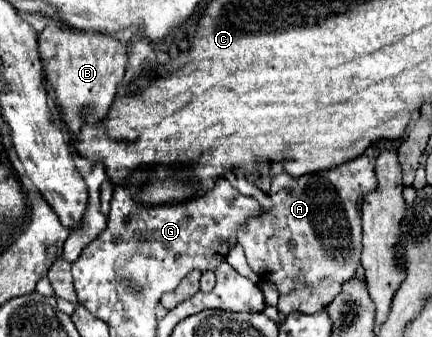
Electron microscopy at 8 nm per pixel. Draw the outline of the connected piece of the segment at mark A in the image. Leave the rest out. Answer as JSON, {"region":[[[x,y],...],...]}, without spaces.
{"region":[[[366,155],[352,159],[350,163],[342,163],[330,171],[320,171],[312,175],[302,175],[292,179],[288,173],[278,171],[282,169],[278,163],[272,163],[272,189],[270,197],[274,201],[272,211],[262,213],[262,217],[248,221],[238,229],[238,243],[244,247],[248,265],[260,279],[274,283],[280,291],[278,311],[282,315],[298,313],[316,313],[330,305],[330,301],[340,293],[342,285],[356,277],[360,267],[360,253],[362,253],[362,227],[360,227],[360,203],[362,197],[376,189],[376,175],[374,165]]]}

